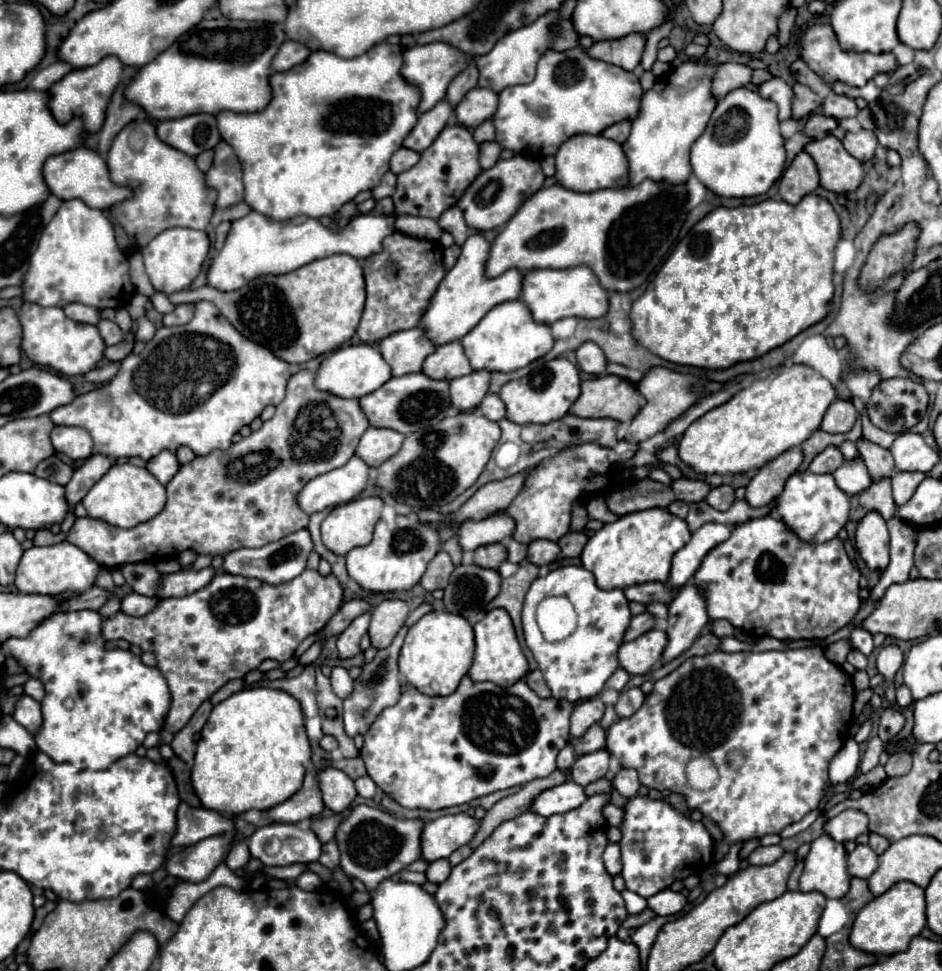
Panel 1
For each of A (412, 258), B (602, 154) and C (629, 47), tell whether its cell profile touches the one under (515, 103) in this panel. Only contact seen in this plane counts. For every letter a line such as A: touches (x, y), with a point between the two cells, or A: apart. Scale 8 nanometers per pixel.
A: apart
B: touches (574, 135)
C: touches (609, 62)

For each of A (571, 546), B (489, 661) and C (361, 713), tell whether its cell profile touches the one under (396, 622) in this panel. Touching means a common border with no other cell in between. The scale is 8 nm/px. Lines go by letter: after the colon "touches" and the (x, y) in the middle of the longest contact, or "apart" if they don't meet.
A: apart
B: apart
C: touches (392, 639)

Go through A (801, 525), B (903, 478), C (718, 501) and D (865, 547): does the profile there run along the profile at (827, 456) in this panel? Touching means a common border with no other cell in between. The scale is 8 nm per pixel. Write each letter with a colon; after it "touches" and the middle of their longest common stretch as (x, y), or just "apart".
A: touches (819, 473)
B: apart
C: apart
D: apart

